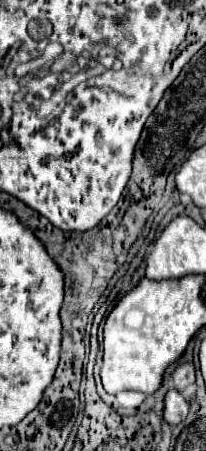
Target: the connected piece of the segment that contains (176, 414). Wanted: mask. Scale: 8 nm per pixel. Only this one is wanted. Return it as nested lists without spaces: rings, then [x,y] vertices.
[[[169,389],[165,395],[165,421],[169,425],[177,425],[181,423],[189,413],[189,401],[177,391],[177,389]]]

